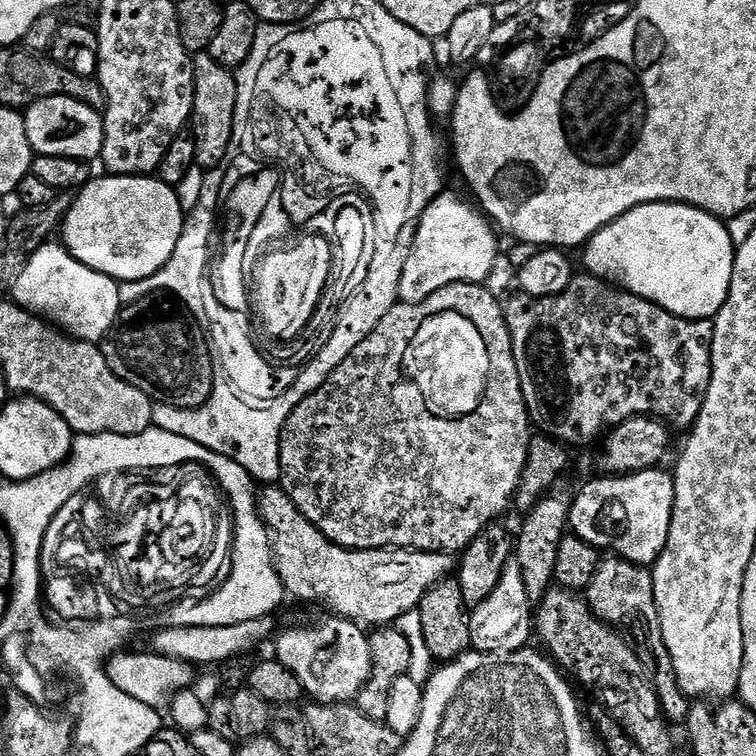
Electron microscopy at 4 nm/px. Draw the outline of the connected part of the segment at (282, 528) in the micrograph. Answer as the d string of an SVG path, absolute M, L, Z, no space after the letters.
M264 486L258 492L260 517L268 527L268 541L272 544L272 563L276 565L285 593L300 600L313 600L333 608L337 617L355 620L361 625L392 626L399 616L415 613L420 599L438 582L449 579L457 571L458 560L451 552L413 552L410 548L343 548L327 540L294 506L292 499L279 486Z

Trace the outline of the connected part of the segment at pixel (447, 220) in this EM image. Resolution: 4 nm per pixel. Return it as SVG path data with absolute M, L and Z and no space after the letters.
M445 190L426 206L415 225L417 226L416 237L410 240L409 257L406 260L405 270L402 272L399 299L403 303L417 304L430 298L430 294L451 284L485 283L490 270L493 269L494 258L502 252L502 248L496 245L495 234L497 233L493 225L471 203L469 204L464 200L459 200L451 190Z

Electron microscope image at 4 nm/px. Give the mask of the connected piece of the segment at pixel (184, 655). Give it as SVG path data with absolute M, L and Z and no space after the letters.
M263 616L261 620L250 622L238 622L234 626L165 626L151 633L151 651L157 656L185 660L187 664L199 666L199 664L213 664L219 666L233 658L240 658L243 652L252 652L263 640L271 641L277 631L275 619L272 616Z

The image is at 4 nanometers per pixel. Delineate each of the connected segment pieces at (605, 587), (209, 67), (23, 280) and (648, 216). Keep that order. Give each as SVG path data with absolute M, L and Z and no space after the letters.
M608 554L600 561L600 565L594 570L594 578L586 590L588 609L596 613L598 619L605 624L617 629L624 641L638 654L638 658L645 666L650 666L650 679L654 690L660 699L660 705L666 719L673 722L684 722L688 719L690 698L678 686L678 674L674 674L674 658L670 658L670 650L666 650L666 638L662 638L662 622L658 618L658 602L654 598L654 578L652 568L643 564L635 564L615 554Z
M207 52L195 53L192 61L192 73L194 74L194 106L192 107L190 132L194 138L195 167L207 170L217 167L222 162L222 158L229 156L232 151L232 135L236 133L234 114L238 102L238 86L233 69L218 66L218 62L214 62L214 58L210 58Z
M55 243L44 244L26 266L15 273L11 299L19 308L48 321L61 332L99 345L116 327L116 319L120 316L119 283L98 270L90 270L90 266L74 259L67 248Z
M643 204L610 222L598 234L594 234L588 239L587 244L583 245L584 268L583 271L590 276L596 276L598 279L607 282L609 285L623 288L625 292L632 292L638 298L648 300L652 304L657 304L660 308L665 308L670 314L681 316L687 320L712 320L720 311L728 297L730 290L730 278L734 274L734 262L736 261L737 245L733 244L728 225L719 216L712 216L709 212L703 212L701 208L695 208L689 204Z

